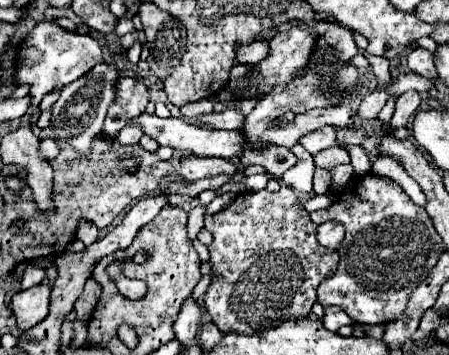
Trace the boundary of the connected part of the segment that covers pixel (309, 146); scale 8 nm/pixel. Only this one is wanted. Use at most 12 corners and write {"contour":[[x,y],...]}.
{"contour":[[313,131],[299,141],[311,155],[329,145],[329,137]]}

